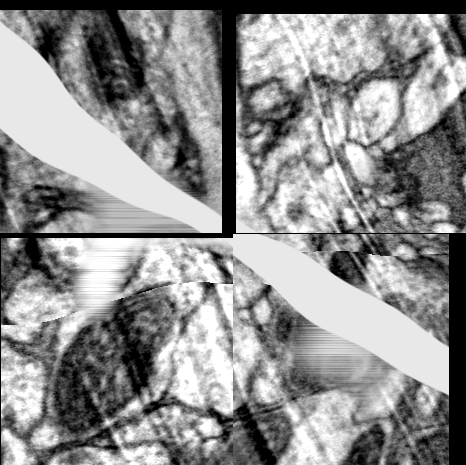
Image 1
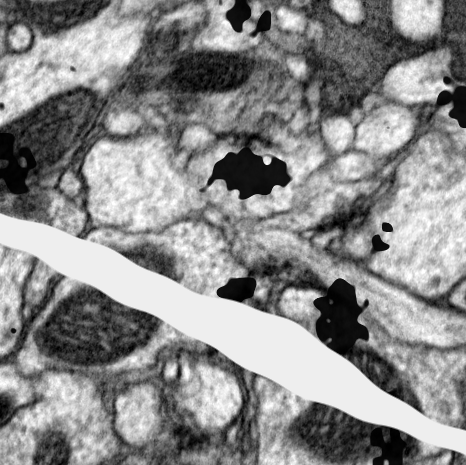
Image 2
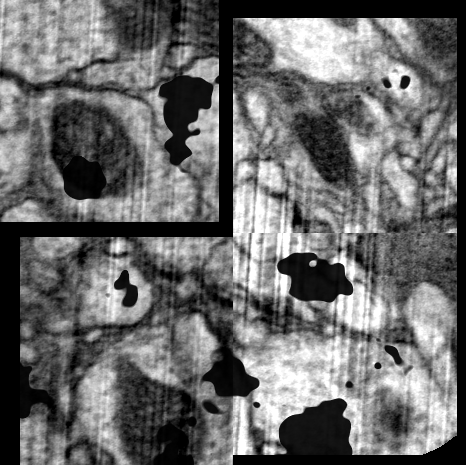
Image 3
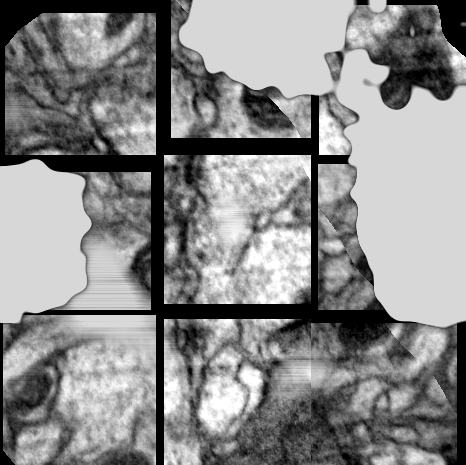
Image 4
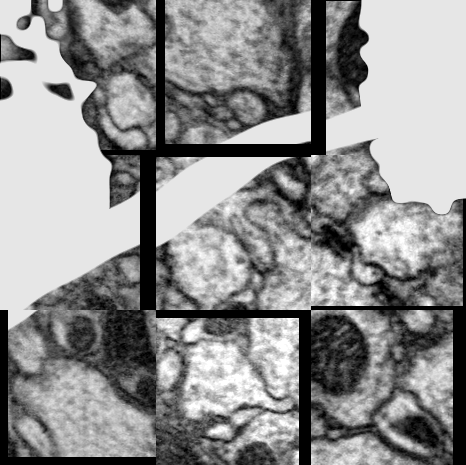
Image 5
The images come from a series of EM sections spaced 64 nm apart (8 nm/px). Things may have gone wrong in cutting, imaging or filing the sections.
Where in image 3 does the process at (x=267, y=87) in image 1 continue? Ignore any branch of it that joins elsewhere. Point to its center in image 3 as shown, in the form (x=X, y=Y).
(x=250, y=334)

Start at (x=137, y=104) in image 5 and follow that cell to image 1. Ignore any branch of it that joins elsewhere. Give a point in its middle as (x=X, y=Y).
(x=374, y=110)

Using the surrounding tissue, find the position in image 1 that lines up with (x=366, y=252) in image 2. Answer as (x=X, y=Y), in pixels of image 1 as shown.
(x=258, y=94)

